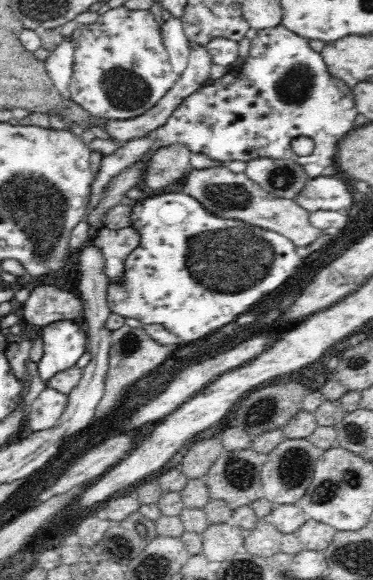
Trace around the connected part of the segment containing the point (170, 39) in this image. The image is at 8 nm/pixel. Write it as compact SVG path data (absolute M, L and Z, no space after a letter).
M170 17L166 20L161 26L161 38L163 46L169 54L169 62L173 67L173 72L180 76L183 69L187 67L191 51L190 42L184 33L181 19Z

